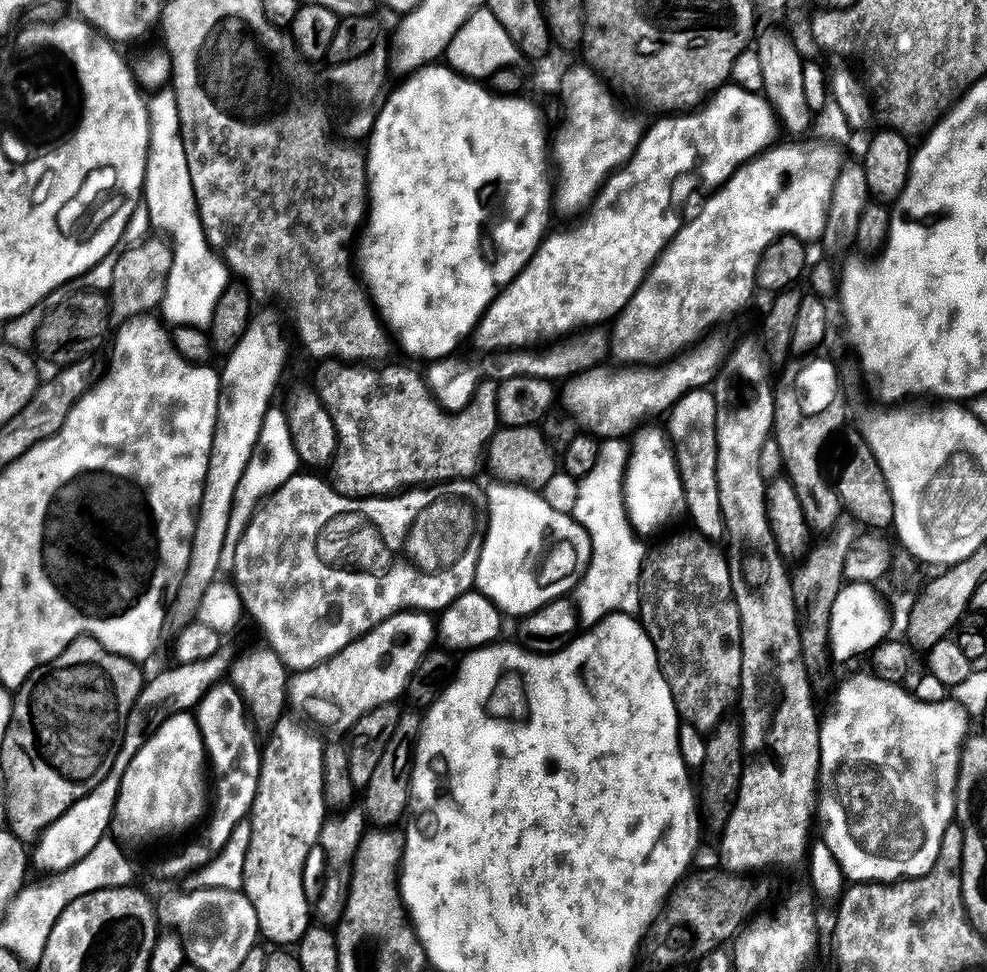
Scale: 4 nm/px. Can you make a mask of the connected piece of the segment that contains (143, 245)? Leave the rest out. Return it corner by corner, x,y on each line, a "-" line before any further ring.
152,239
125,247
115,257
117,260
112,268
112,292
110,291
110,316
113,321
123,322
136,315
150,314
163,305
176,253
167,239

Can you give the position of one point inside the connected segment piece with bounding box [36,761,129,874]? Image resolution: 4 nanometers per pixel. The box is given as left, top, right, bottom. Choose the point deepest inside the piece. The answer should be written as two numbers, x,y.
68,841

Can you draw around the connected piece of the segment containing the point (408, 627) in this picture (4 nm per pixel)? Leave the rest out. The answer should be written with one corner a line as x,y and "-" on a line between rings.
399,612
372,632
367,632
361,640
346,646
346,650
334,654
334,658
305,672
295,673
288,686
291,707
296,707
301,717
309,716
324,728
351,733
364,715
384,704
396,704
399,696
407,693
414,670
418,670
437,636
437,621
429,613

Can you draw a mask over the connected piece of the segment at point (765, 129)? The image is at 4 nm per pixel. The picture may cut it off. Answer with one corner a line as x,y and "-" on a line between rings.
736,82
725,84
703,107
691,114
688,112
674,112
661,115
659,120
659,127
666,132
668,128
670,135
684,136
685,142
688,143
685,144
688,153
692,158
699,159
699,165
695,169
698,173
699,183
701,185
706,184
710,186
709,188
723,186
726,182
730,182
730,178
743,164
777,147
778,141
781,139
781,137
779,138
781,129
778,127
778,116
772,105
763,95
755,96
754,93
739,88

